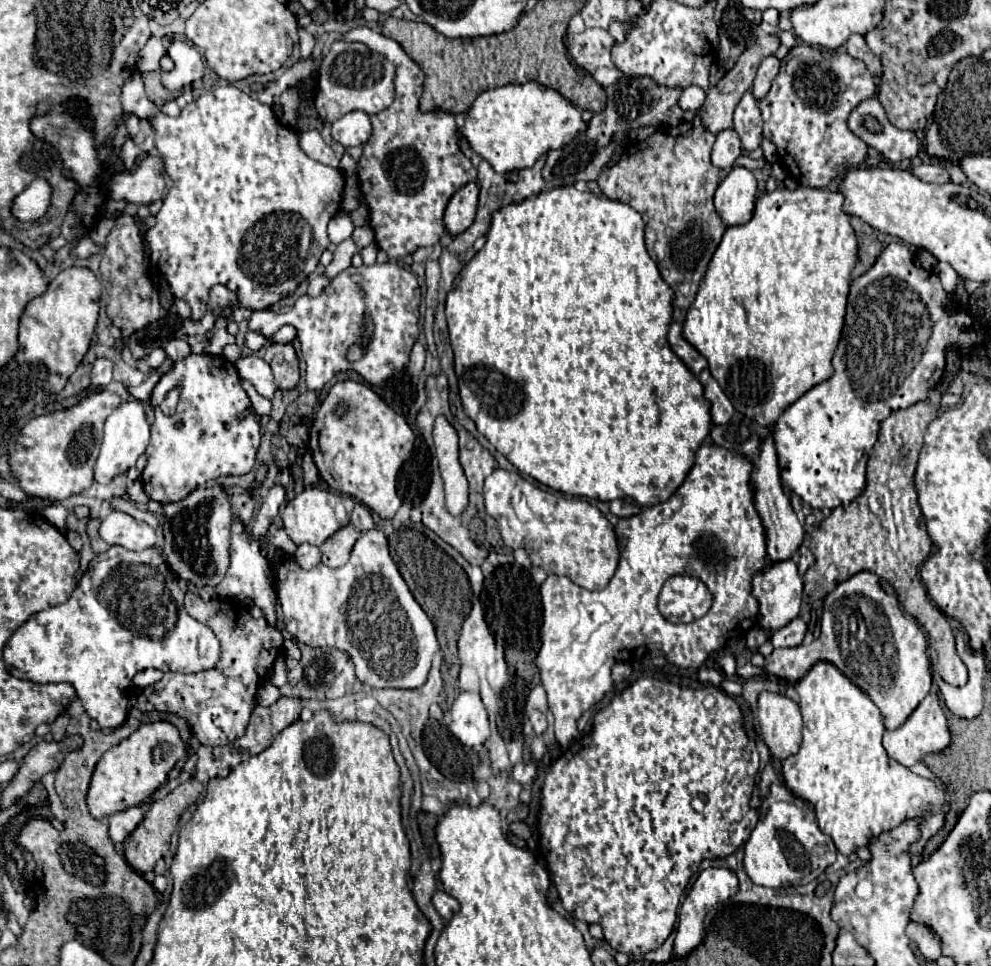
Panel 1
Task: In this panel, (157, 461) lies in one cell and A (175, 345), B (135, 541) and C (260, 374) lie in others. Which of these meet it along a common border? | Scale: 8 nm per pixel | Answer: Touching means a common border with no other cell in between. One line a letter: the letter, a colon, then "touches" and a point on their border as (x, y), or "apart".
A: touches (184, 358)
B: apart
C: touches (237, 371)

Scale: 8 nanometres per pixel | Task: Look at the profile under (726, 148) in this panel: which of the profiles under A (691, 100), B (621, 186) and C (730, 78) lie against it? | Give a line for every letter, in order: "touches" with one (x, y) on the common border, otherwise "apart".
A: apart
B: touches (710, 157)
C: touches (724, 129)

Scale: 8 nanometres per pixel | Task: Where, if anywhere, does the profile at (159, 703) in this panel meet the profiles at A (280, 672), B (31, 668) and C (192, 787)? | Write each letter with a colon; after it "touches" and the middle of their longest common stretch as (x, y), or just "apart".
A: touches (273, 663)
B: touches (212, 632)
C: apart

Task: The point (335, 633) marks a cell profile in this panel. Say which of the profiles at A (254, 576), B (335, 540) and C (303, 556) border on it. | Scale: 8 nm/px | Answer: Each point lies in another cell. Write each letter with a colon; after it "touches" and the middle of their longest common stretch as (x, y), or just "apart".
A: touches (274, 583)
B: touches (346, 561)
C: touches (300, 565)

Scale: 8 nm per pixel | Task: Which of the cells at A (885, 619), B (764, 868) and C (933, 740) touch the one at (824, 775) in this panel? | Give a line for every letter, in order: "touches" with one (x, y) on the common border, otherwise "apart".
A: touches (853, 683)
B: touches (813, 811)
C: touches (888, 753)

